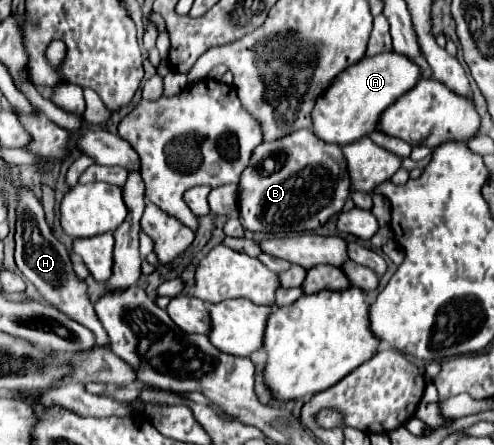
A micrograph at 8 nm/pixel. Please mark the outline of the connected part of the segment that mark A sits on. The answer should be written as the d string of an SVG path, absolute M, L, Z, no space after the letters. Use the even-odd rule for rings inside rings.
M383 52L371 58L365 56L357 64L337 74L335 82L331 82L323 96L317 98L317 104L311 112L313 134L323 142L339 146L363 138L365 134L375 130L381 112L389 104L393 104L401 94L405 94L411 86L415 86L419 78L421 78L419 66L401 54Z

